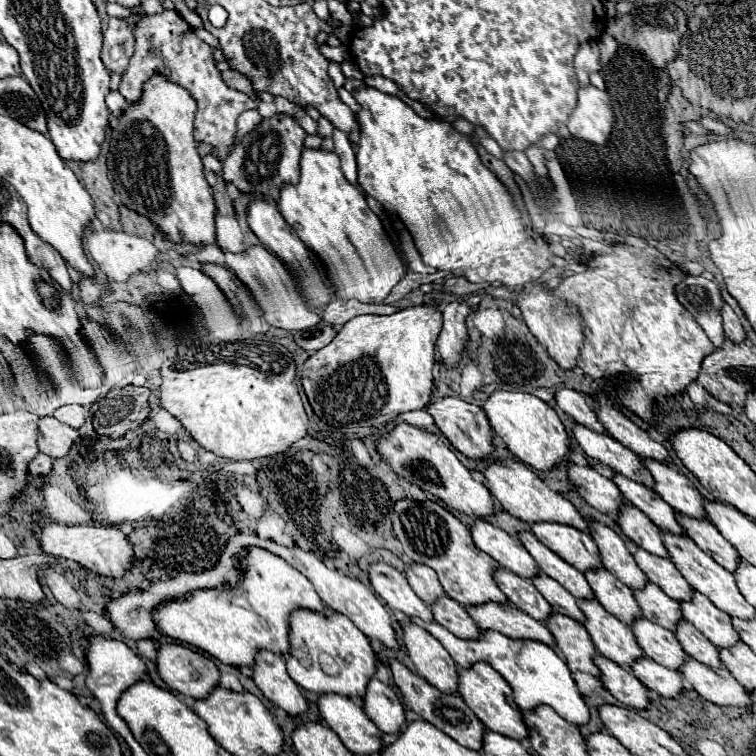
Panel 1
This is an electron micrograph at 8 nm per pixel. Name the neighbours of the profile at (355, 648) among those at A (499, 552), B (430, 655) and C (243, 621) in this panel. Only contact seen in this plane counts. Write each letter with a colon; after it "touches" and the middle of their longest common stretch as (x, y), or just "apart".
A: apart
B: apart
C: touches (288, 624)

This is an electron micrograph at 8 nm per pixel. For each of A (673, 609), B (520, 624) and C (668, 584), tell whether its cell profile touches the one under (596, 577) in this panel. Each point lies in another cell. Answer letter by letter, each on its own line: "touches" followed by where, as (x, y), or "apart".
A: touches (636, 602)
B: apart
C: apart

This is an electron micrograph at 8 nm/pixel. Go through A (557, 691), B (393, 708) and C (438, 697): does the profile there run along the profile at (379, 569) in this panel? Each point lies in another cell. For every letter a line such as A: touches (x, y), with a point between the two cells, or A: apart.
A: touches (421, 619)
B: apart
C: apart

